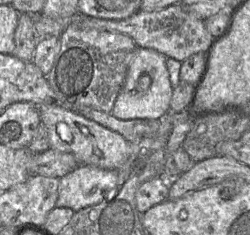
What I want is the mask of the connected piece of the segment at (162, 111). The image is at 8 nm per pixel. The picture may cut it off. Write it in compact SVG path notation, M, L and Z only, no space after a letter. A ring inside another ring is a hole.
M137 47L129 65L124 84L115 100L111 114L120 120L161 119L170 111L173 94L167 57L160 52Z

